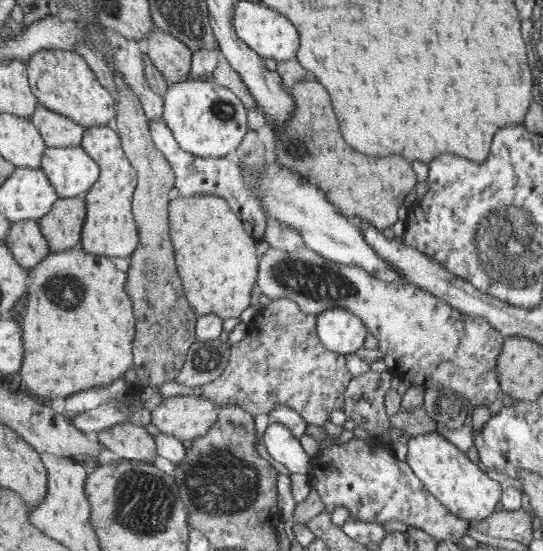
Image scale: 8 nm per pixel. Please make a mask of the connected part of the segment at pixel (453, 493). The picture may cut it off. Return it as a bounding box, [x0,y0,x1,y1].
[407,431,504,522]

